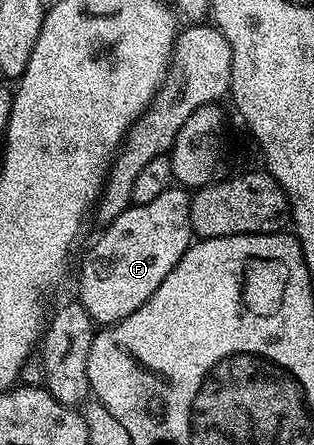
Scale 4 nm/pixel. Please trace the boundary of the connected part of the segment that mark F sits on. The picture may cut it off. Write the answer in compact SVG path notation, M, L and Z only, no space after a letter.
M171 186L152 202L136 204L125 208L115 220L109 221L102 232L102 237L90 248L86 261L82 264L82 273L78 276L77 299L84 306L90 319L98 326L119 324L128 314L140 310L144 302L156 294L156 286L168 278L168 274L180 262L182 255L192 243L190 231L190 197L191 193L181 186Z

